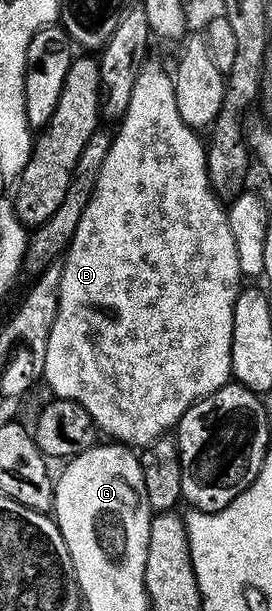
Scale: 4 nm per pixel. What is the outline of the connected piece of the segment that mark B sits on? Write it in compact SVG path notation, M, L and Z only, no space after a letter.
M153 59L142 62L136 87L132 87L128 111L117 129L118 134L115 132L110 142L108 159L104 159L104 167L100 167L96 191L92 191L92 199L88 199L88 207L84 207L84 215L80 215L80 223L61 258L60 303L56 307L56 323L52 323L52 331L48 335L48 355L44 355L44 371L41 376L54 397L80 403L80 407L88 411L99 434L106 436L107 433L111 442L127 447L145 447L158 437L169 434L177 426L184 411L188 411L188 407L196 404L201 397L212 395L212 391L231 380L234 304L244 278L240 271L240 259L236 255L236 239L232 239L227 206L214 194L208 179L206 145L203 138L201 141L198 138L201 136L186 125L184 119L180 119L180 111L176 111L173 76L167 70L165 73L160 62Z

